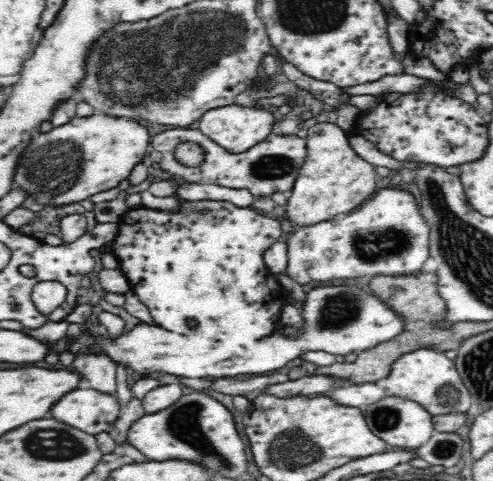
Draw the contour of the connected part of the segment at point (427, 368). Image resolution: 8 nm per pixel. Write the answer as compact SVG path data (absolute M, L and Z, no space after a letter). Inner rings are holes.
M415 349L414 352L406 353L401 358L398 358L392 364L390 375L384 380L384 386L386 394L413 400L421 404L432 417L444 414L466 414L472 404L470 393L462 383L453 360L446 358L444 352L438 353L433 349Z

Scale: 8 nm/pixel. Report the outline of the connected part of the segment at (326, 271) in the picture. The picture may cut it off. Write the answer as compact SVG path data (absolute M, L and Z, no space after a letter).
M397 187L381 189L375 197L364 203L357 212L345 216L336 216L333 219L305 226L287 234L286 241L286 270L290 278L298 281L306 288L323 284L326 280L354 280L362 276L401 275L412 274L420 270L426 262L428 254L428 225L424 223L418 204L412 194Z

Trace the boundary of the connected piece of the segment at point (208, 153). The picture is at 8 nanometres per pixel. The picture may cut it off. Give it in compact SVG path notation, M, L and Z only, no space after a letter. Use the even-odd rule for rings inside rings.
M177 127L158 133L151 138L150 146L165 158L157 167L164 168L172 175L172 179L178 182L216 184L236 190L246 188L254 195L254 200L268 197L275 192L290 192L304 164L307 150L306 139L294 133L284 135L280 132L277 134L272 132L266 140L251 147L247 152L234 154L214 143L214 140L201 130L188 127ZM183 139L193 139L204 149L205 159L200 166L186 167L178 163L175 156L172 156L175 147Z

